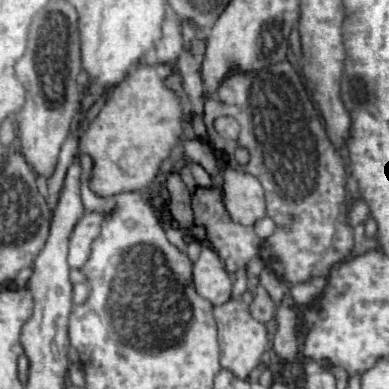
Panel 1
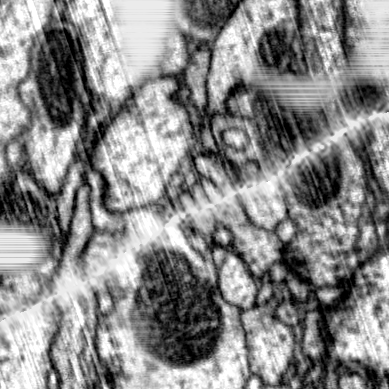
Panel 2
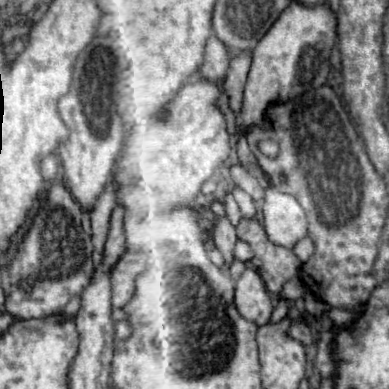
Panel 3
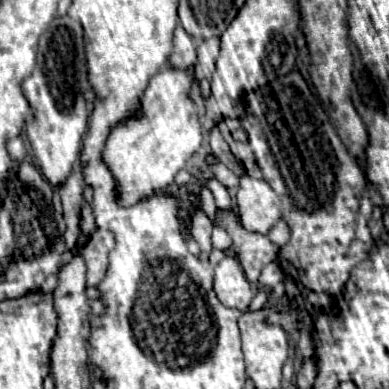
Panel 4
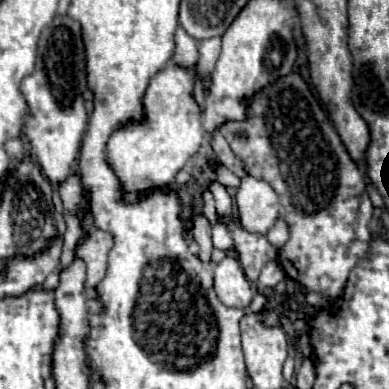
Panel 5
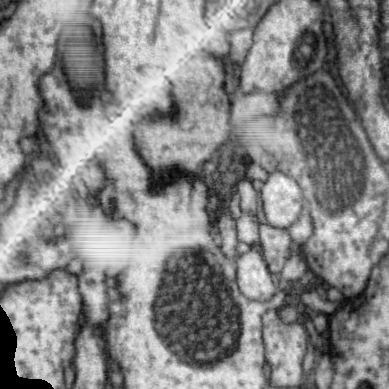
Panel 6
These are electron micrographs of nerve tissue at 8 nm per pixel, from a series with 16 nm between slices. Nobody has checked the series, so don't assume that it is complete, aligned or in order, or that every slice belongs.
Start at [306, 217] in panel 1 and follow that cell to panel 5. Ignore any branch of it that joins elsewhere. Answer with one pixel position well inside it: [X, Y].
[289, 142]

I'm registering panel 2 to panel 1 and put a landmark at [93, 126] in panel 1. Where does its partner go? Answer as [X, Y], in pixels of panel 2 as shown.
[101, 144]

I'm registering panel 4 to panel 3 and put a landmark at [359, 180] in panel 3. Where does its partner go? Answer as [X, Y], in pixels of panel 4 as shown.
[332, 162]

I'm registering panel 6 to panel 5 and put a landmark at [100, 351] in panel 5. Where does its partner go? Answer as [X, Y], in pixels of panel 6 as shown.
[120, 340]

